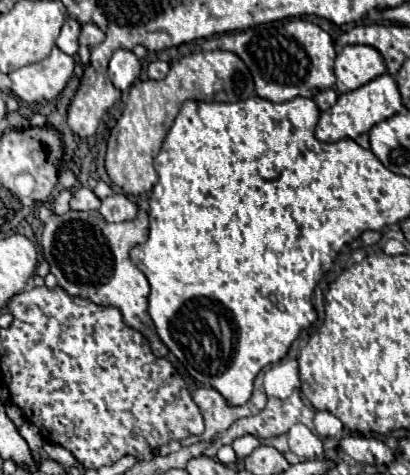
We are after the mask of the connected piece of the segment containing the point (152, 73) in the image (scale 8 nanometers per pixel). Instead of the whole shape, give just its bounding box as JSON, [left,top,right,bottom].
[146,60,170,80]

